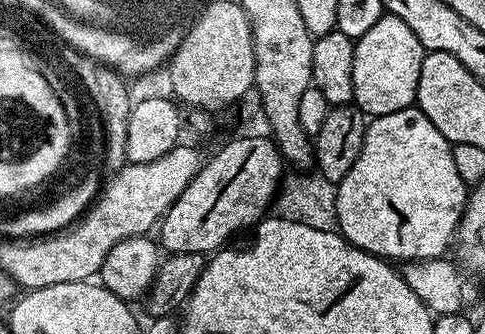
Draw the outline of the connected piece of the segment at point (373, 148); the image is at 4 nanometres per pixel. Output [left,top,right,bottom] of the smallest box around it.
[336,105,469,261]

